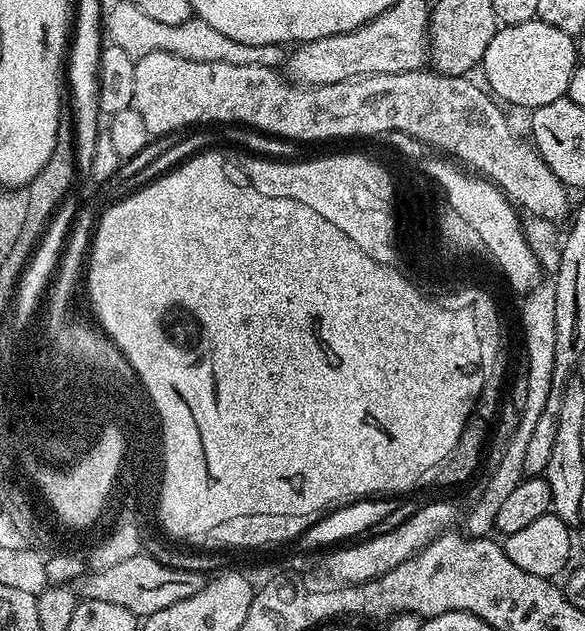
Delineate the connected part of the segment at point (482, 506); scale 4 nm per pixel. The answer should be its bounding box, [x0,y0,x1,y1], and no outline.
[463,281,555,537]

